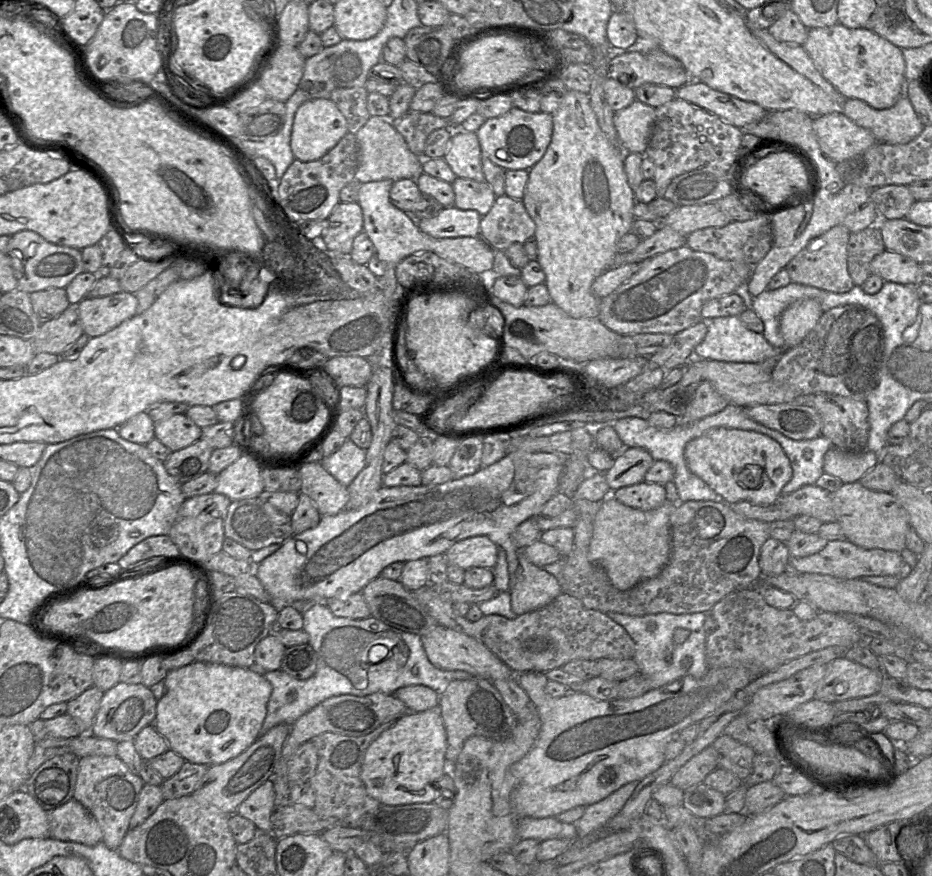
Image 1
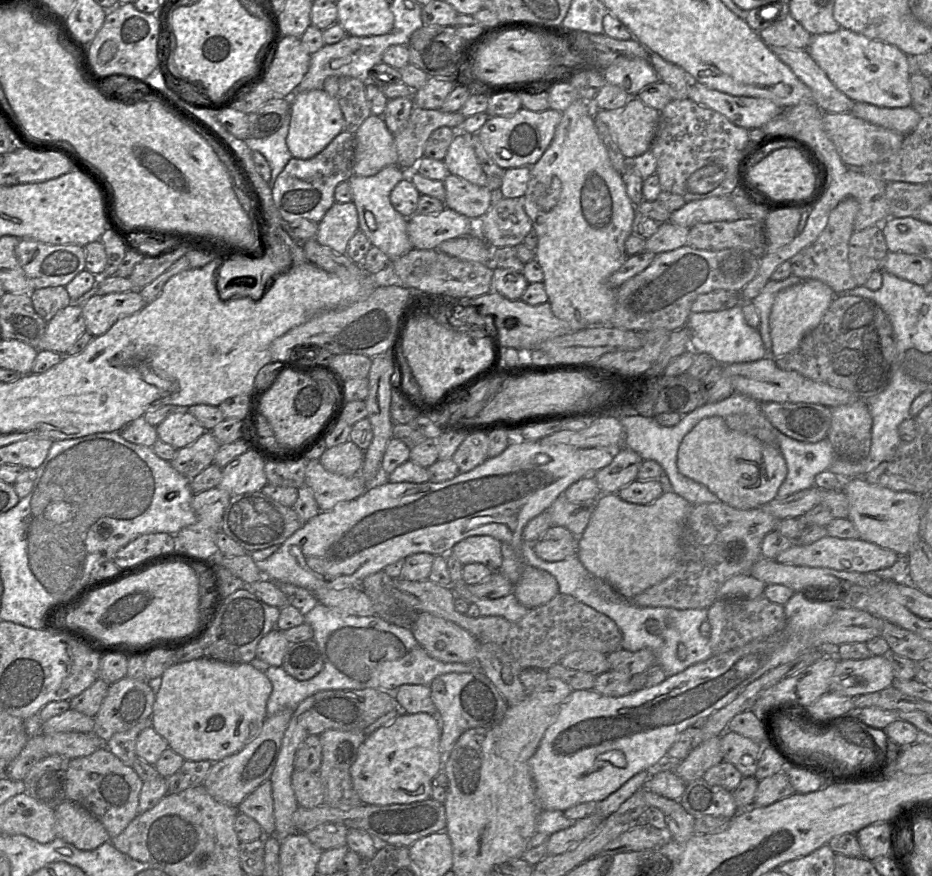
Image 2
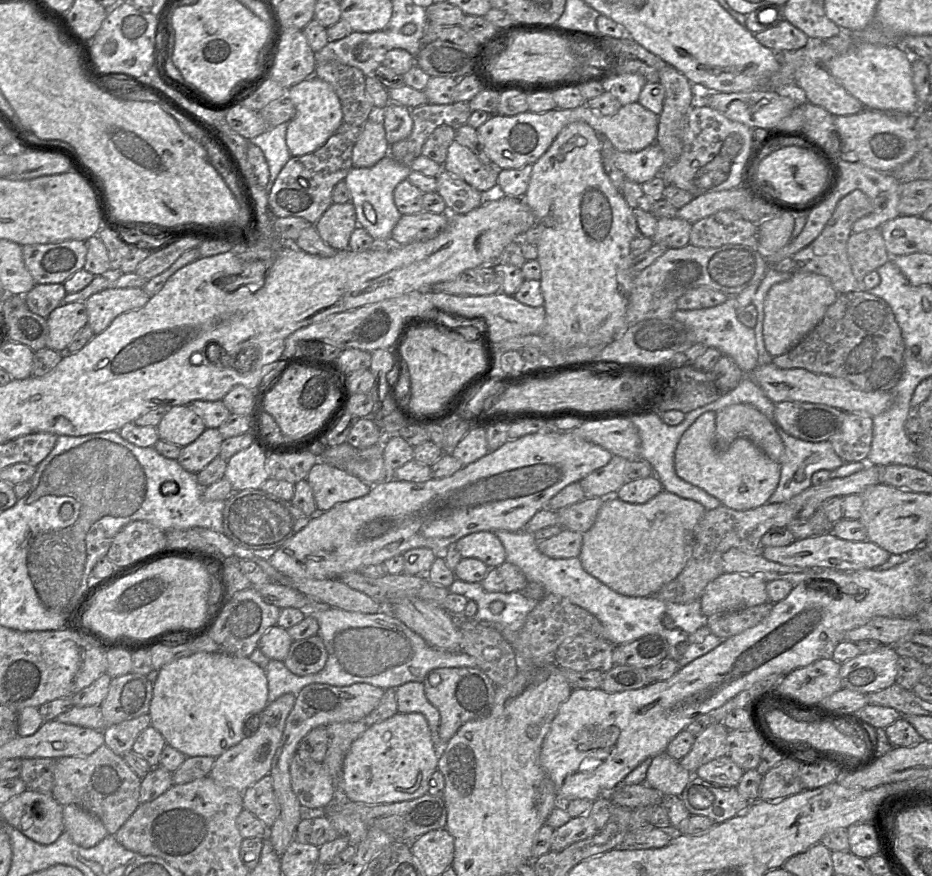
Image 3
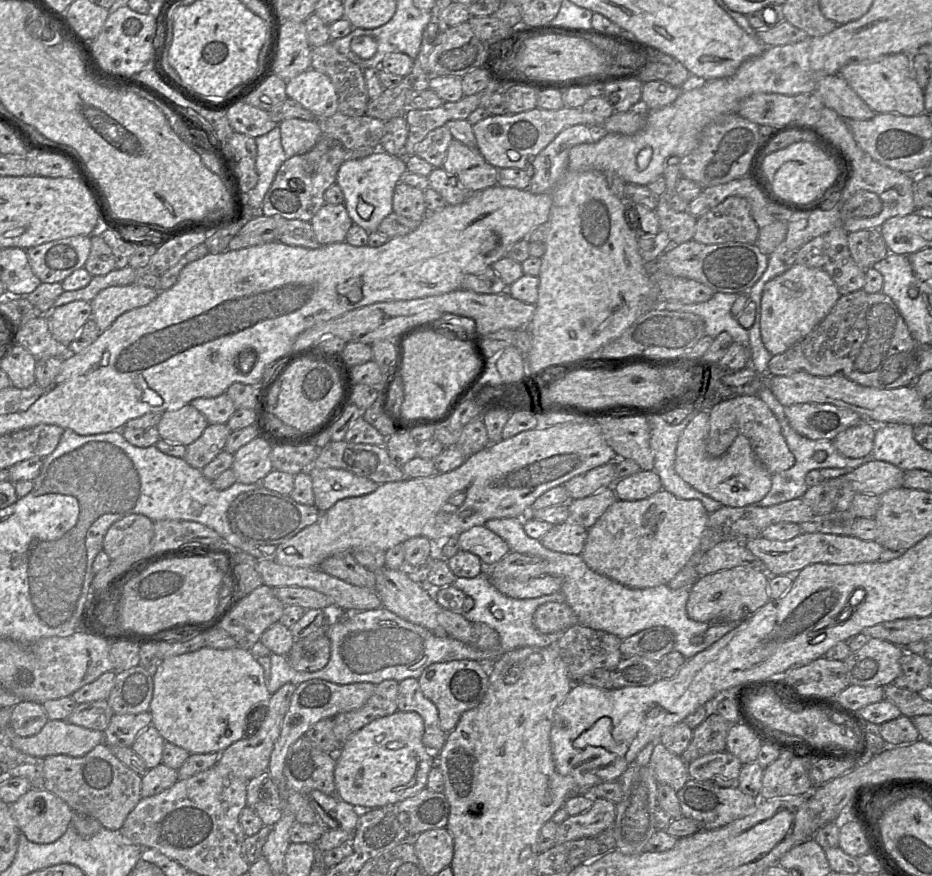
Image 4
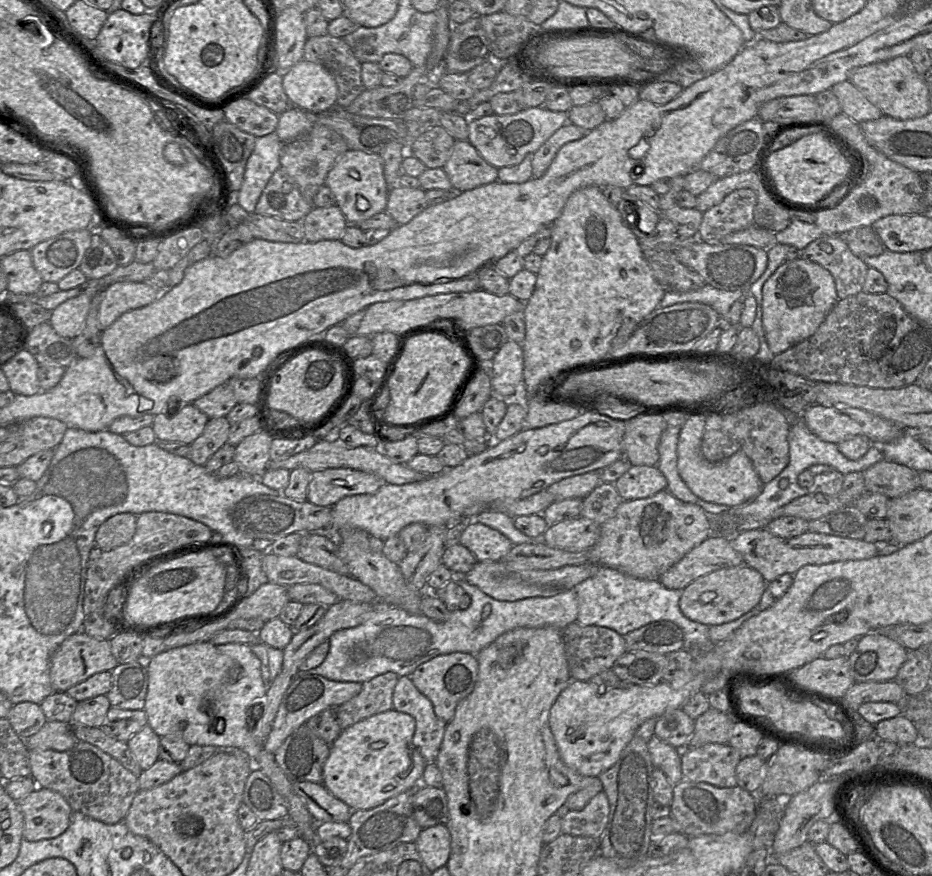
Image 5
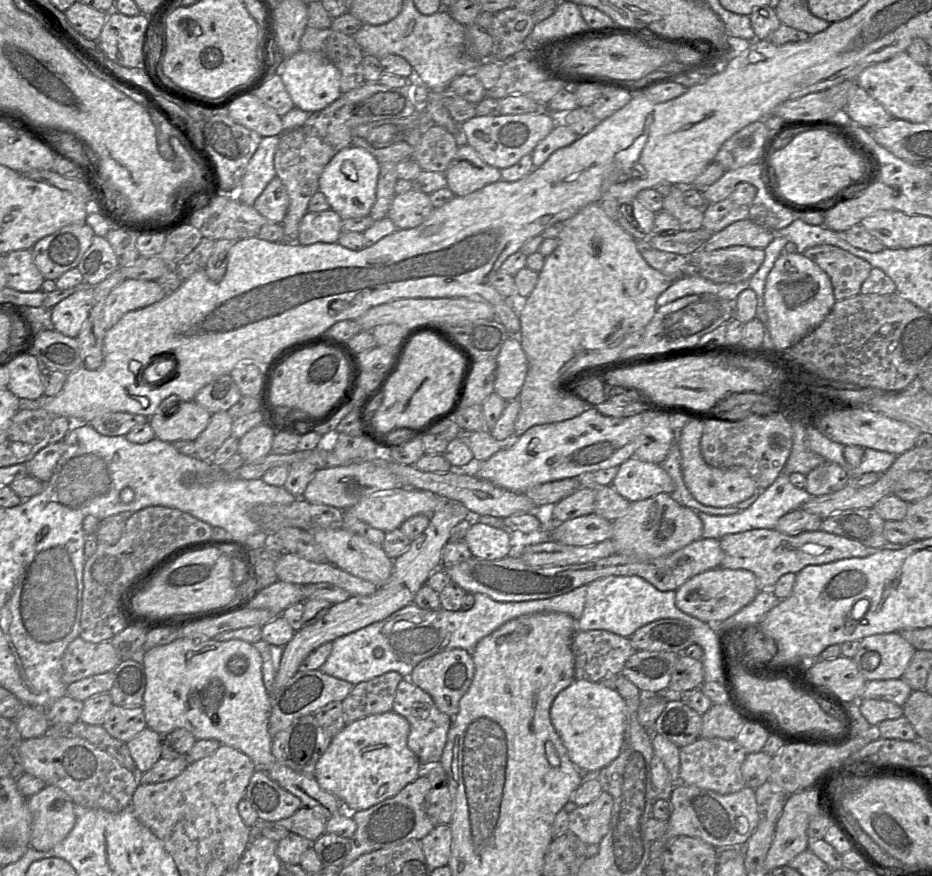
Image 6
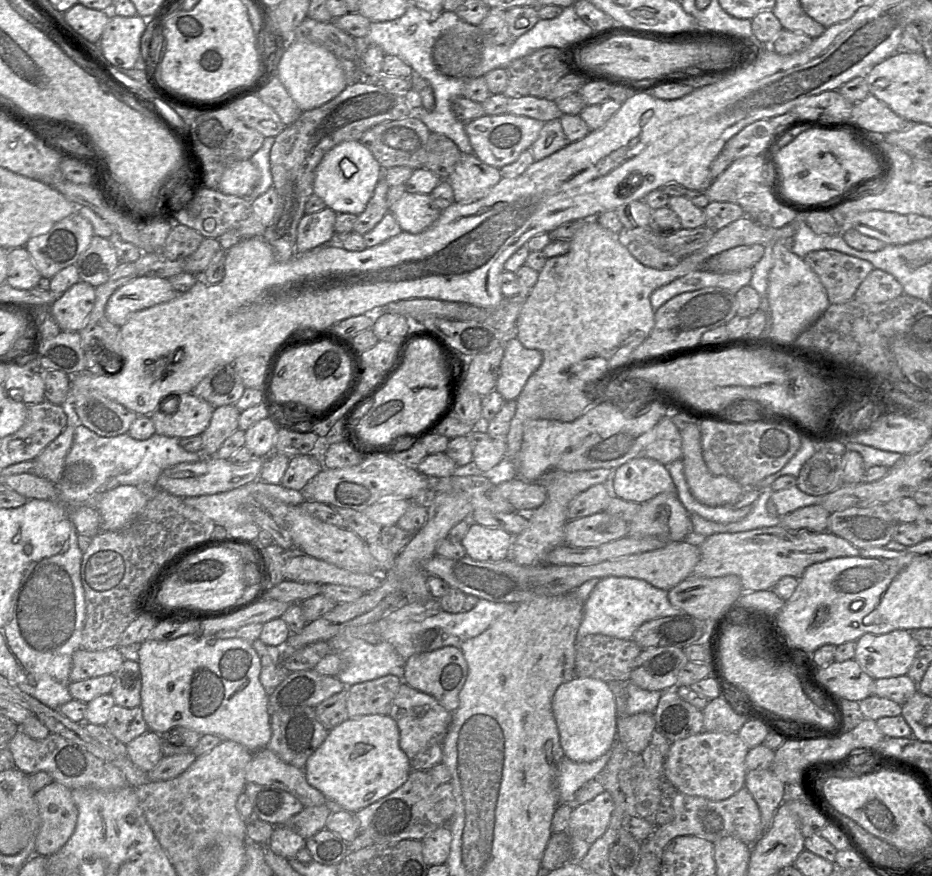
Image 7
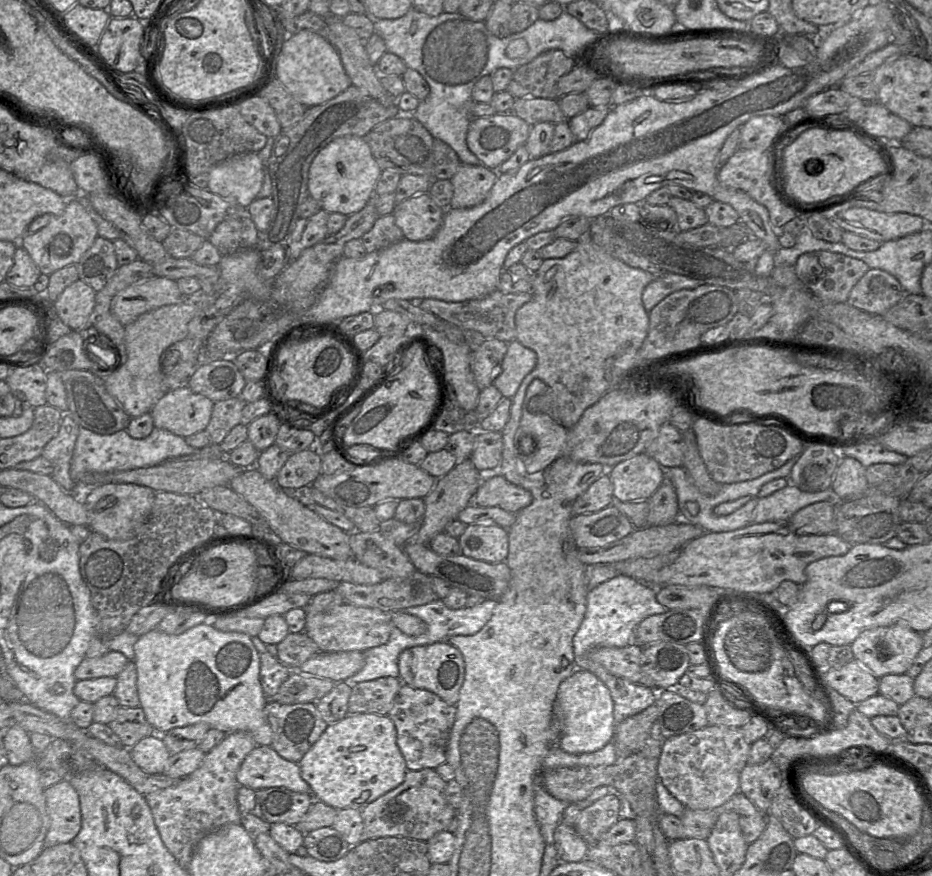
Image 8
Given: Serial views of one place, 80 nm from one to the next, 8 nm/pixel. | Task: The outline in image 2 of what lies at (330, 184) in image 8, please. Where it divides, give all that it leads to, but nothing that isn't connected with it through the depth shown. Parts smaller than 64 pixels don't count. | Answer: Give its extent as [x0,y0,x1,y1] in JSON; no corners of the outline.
[349,165,412,286]

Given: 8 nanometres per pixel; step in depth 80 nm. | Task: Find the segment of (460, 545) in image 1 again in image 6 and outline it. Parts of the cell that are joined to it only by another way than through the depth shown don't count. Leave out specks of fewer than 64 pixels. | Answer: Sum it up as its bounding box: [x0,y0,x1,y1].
[464,517,515,560]

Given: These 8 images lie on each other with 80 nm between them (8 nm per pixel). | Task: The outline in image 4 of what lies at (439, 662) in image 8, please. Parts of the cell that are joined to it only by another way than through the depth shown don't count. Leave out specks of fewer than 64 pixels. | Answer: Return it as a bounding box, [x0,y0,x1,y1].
[418,659,489,733]

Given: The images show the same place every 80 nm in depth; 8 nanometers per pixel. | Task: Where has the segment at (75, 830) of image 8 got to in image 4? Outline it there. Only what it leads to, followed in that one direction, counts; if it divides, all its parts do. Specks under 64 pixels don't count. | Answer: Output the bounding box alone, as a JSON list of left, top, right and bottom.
[10,788,73,843]

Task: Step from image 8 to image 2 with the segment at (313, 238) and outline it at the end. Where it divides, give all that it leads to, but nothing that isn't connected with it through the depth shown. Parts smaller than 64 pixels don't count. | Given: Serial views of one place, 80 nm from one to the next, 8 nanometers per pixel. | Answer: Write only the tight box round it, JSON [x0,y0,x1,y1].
[314,202,358,254]

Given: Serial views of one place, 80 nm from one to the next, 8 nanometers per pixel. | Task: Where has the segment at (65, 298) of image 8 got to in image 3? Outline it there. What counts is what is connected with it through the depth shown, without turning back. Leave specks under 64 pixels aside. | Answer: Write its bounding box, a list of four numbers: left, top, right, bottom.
[46,302,88,353]

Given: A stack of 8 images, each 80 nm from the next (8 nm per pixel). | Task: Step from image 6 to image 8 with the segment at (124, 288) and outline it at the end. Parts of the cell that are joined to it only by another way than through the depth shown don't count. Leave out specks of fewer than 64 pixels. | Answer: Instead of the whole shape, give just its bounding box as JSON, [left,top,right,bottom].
[111,276,184,327]

